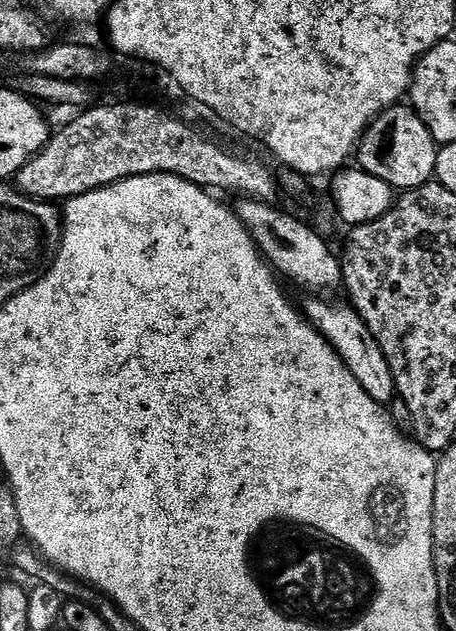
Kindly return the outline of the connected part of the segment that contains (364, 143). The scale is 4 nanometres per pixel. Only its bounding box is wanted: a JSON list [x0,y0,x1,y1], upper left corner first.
[356,103,439,191]

